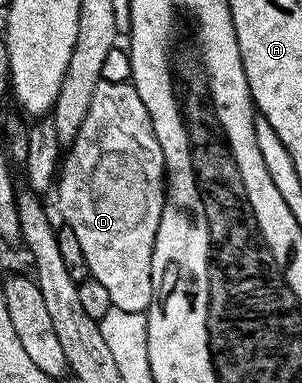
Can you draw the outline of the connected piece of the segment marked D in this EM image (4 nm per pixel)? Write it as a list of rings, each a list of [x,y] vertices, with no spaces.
[[[101,80],[95,97],[91,97],[91,109],[87,109],[87,117],[83,117],[83,125],[79,125],[77,135],[60,160],[56,191],[64,226],[73,230],[83,248],[90,276],[104,285],[114,307],[127,313],[148,312],[153,300],[151,257],[165,204],[165,158],[163,149],[159,149],[159,137],[155,137],[147,105],[143,105],[132,82]]]

